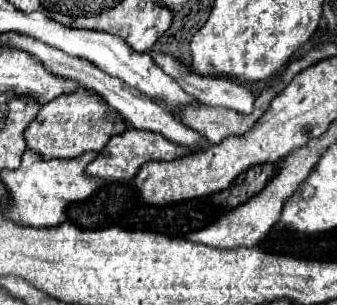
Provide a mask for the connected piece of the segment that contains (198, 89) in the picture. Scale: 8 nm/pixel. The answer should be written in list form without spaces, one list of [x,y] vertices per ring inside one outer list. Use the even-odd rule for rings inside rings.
[[[150,52],[150,56],[154,58],[154,62],[158,62],[158,66],[162,66],[162,70],[166,70],[170,78],[178,82],[178,86],[182,86],[182,90],[198,98],[200,104],[222,106],[222,108],[236,110],[240,114],[252,112],[256,96],[248,88],[238,86],[226,78],[200,76],[190,68],[186,68],[182,62],[178,62],[174,56],[162,52]]]

